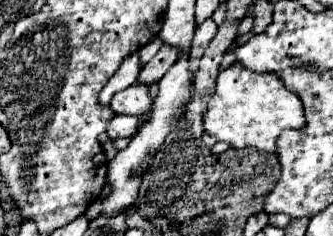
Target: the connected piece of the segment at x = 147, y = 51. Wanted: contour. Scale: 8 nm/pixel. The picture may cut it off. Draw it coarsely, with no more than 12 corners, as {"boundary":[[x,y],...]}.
{"boundary":[[155,38],[139,50],[141,68],[157,54],[161,40]]}

